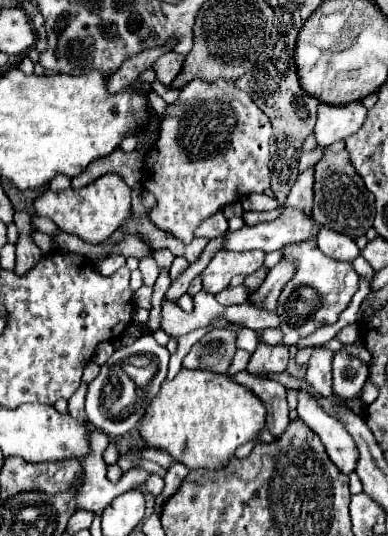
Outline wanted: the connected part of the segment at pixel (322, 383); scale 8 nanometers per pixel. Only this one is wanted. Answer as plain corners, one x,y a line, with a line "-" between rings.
323,346
313,348
313,354
309,358
307,364
307,372
305,372
305,380
323,396
329,398
333,402
339,404
339,398
333,396
331,392
331,360
333,360
335,352
327,350

